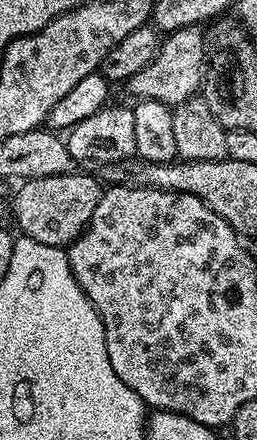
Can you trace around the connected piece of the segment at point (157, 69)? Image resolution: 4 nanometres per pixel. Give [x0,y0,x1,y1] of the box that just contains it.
[128,26,208,108]

